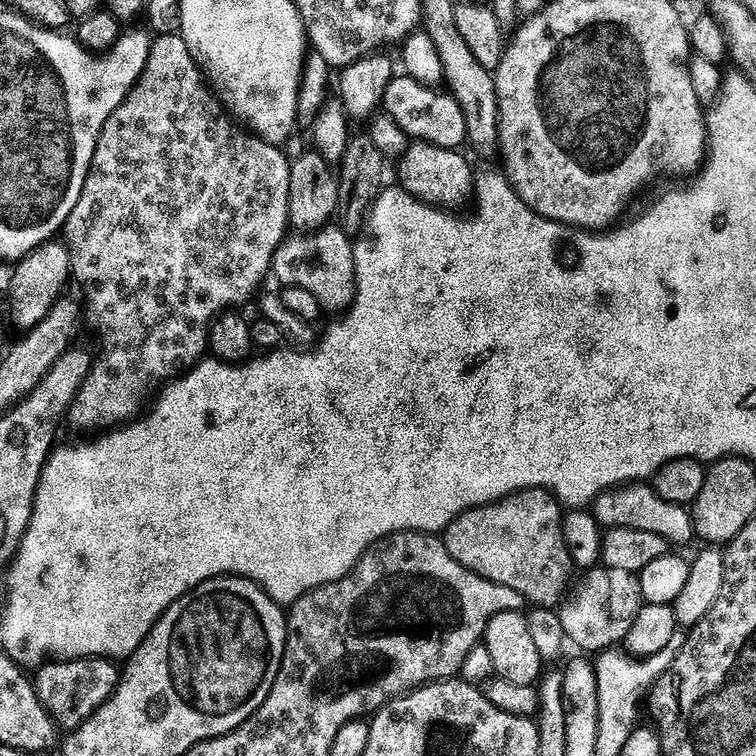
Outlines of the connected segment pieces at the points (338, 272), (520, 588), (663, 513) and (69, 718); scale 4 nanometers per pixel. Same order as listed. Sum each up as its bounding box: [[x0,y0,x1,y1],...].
[[272,226,356,313],[442,488,574,609],[590,482,694,546],[34,658,118,729]]

